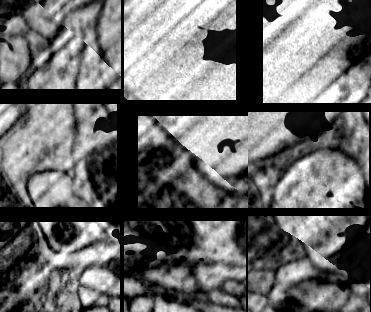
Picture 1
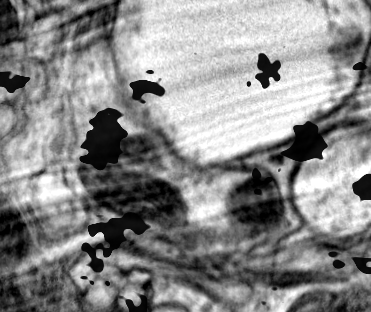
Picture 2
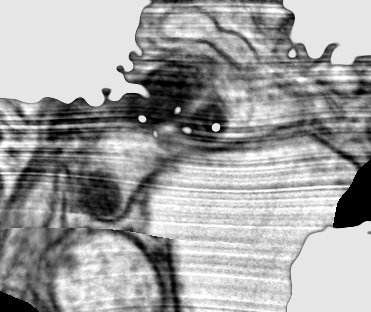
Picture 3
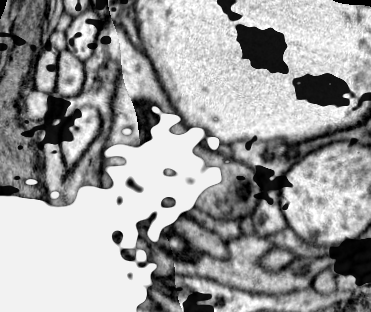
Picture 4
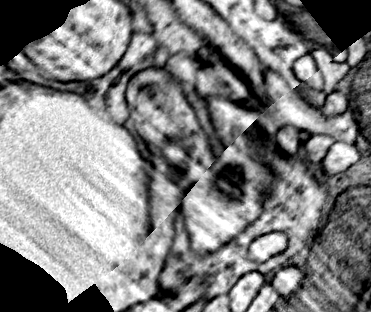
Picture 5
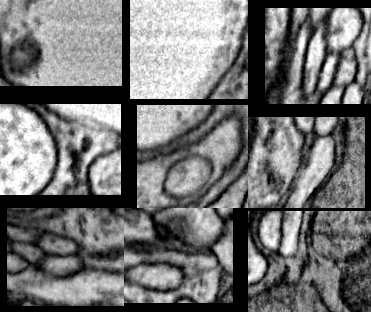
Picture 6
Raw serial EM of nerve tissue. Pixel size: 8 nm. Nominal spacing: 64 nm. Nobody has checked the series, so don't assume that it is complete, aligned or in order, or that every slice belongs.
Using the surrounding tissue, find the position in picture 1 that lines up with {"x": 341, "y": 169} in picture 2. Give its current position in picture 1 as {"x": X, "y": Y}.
{"x": 322, "y": 185}

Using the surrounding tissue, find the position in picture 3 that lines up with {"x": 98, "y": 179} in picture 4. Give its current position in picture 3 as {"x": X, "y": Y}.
{"x": 194, "y": 64}

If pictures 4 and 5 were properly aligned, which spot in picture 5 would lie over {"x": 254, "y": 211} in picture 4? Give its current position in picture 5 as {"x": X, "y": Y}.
{"x": 152, "y": 63}

